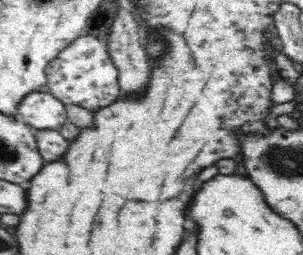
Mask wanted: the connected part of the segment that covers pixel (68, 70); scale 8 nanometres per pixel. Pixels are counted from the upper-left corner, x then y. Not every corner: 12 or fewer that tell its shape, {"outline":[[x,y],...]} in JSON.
{"outline":[[82,35],[47,65],[45,89],[90,112],[119,101],[107,41]]}

